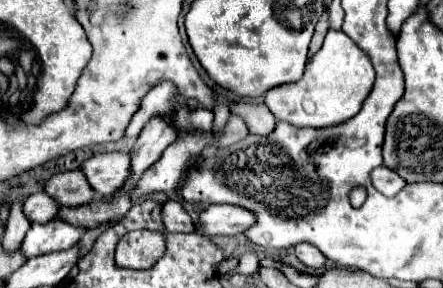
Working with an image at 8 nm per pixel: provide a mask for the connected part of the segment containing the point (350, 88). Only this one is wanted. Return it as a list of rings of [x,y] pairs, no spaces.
[[[330,29],[326,39],[312,57],[304,77],[296,83],[284,83],[266,93],[266,105],[278,121],[288,121],[296,127],[328,127],[354,117],[374,83],[372,63],[344,31]]]

